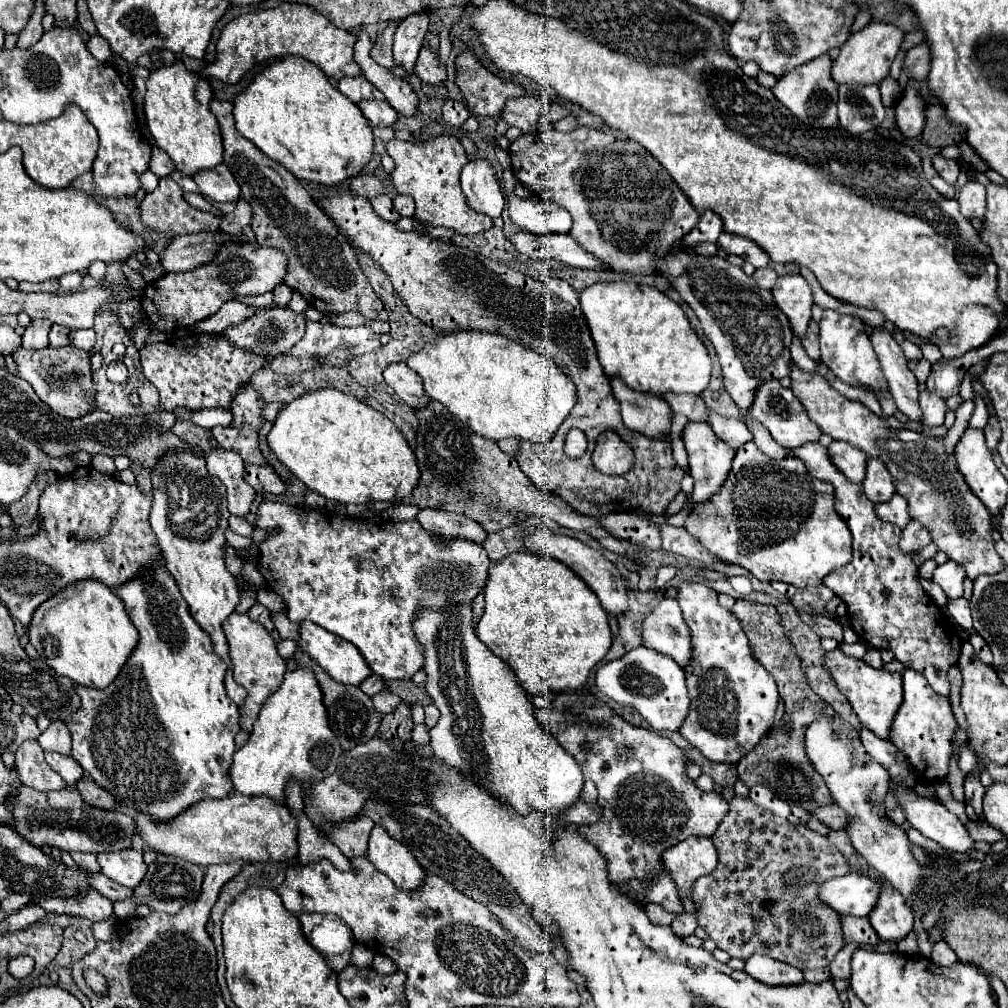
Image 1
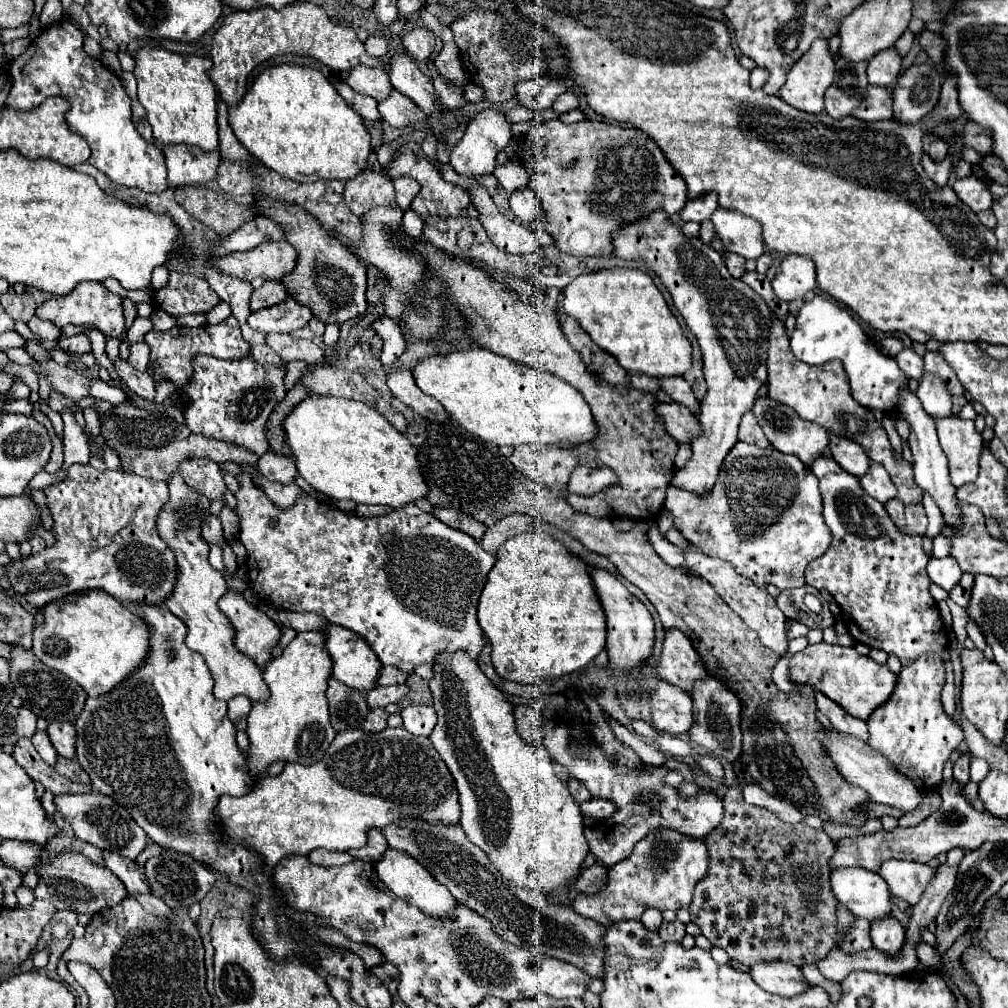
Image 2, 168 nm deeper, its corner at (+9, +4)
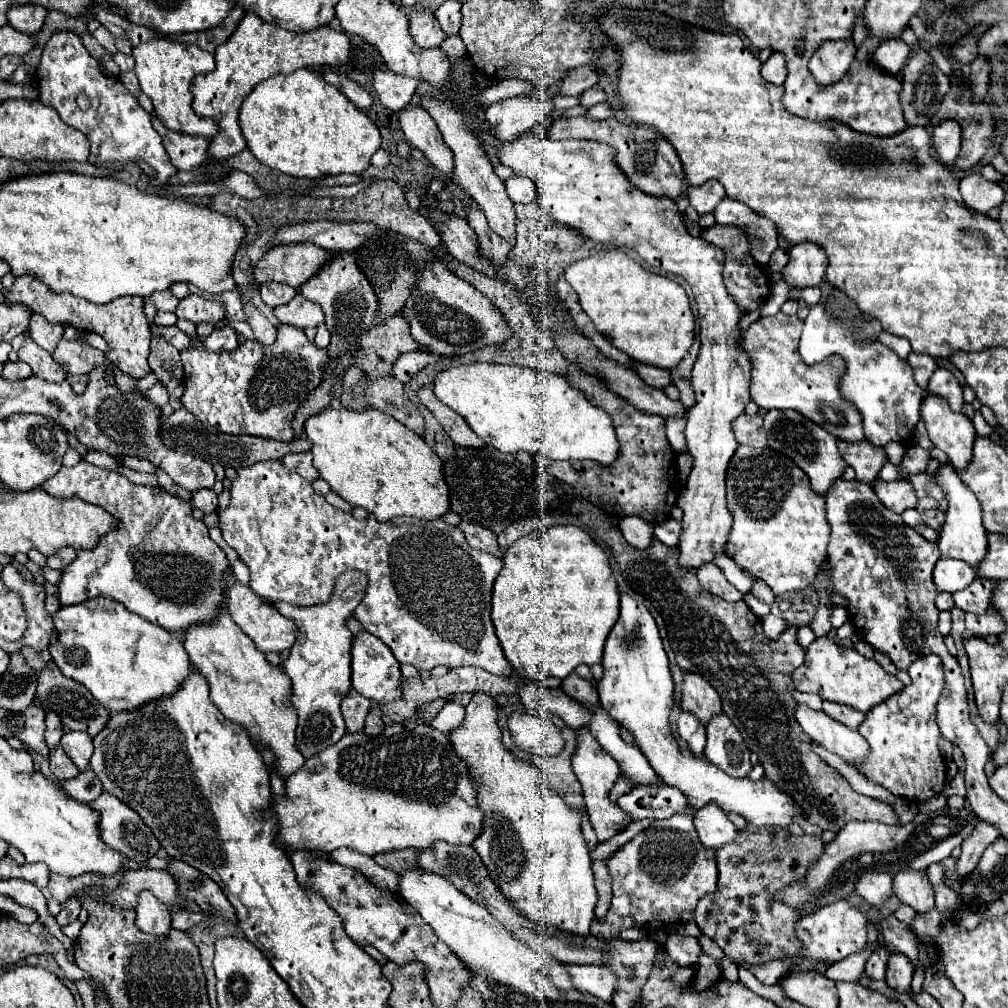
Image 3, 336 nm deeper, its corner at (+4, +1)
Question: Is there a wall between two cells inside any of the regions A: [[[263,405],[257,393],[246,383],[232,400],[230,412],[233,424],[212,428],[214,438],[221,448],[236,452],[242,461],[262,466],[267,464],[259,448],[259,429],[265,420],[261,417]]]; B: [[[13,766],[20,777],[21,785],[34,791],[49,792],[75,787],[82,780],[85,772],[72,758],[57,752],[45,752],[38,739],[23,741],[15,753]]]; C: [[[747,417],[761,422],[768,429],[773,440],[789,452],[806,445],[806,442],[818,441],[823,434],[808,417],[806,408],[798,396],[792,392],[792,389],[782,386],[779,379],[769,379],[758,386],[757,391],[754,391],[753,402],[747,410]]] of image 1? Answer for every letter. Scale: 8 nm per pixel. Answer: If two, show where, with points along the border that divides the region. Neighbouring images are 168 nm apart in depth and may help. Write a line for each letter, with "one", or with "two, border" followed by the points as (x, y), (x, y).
A: one
B: two, border (45, 752), (45, 761), (67, 786)
C: one

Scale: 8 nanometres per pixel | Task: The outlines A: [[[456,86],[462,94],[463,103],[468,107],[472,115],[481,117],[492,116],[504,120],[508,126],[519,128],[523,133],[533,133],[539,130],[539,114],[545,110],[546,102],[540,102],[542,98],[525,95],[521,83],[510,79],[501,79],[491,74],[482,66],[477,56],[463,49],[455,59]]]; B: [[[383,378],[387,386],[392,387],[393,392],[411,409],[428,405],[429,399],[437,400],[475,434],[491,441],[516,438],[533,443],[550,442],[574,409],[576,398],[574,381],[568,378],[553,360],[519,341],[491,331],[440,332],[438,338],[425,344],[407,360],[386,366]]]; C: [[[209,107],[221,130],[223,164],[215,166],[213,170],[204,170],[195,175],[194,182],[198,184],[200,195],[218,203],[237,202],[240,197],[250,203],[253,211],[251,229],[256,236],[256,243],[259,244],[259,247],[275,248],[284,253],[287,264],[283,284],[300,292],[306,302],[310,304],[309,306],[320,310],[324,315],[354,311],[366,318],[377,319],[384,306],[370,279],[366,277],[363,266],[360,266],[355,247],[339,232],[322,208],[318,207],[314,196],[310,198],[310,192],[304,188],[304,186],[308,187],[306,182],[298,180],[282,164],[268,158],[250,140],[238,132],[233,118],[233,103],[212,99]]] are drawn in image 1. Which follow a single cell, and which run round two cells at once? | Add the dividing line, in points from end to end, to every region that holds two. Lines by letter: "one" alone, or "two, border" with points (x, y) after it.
A: two, border (524, 95), (511, 97), (502, 107), (498, 117)
B: two, border (405, 361), (421, 380), (423, 389), (429, 398)
C: two, border (223, 162), (239, 187), (241, 196)

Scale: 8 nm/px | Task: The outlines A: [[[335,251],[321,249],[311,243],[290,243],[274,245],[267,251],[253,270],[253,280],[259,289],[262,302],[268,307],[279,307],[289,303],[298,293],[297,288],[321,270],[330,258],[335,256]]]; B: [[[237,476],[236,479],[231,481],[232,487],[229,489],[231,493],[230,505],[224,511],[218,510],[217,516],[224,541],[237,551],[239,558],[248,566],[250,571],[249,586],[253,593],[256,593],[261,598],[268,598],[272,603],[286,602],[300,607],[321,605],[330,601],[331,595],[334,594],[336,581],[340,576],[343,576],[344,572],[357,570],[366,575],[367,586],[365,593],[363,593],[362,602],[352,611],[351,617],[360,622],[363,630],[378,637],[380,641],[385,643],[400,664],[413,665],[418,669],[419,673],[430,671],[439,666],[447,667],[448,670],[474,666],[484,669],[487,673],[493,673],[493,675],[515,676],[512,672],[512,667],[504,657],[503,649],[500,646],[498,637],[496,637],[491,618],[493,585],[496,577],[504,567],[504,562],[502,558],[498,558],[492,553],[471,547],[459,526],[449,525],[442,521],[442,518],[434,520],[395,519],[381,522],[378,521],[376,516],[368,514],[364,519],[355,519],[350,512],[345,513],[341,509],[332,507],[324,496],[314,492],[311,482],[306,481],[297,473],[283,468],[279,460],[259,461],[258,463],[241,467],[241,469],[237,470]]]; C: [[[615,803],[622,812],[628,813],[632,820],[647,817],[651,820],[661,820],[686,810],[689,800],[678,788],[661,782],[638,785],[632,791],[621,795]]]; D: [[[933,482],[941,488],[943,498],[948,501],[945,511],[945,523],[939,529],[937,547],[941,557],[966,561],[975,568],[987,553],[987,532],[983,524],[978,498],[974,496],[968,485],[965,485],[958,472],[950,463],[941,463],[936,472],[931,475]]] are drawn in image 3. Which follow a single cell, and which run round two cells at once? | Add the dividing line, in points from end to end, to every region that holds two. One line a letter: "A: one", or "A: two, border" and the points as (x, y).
A: two, border (257, 286), (263, 282), (277, 281), (285, 282), (296, 288)
B: one
C: one
D: one

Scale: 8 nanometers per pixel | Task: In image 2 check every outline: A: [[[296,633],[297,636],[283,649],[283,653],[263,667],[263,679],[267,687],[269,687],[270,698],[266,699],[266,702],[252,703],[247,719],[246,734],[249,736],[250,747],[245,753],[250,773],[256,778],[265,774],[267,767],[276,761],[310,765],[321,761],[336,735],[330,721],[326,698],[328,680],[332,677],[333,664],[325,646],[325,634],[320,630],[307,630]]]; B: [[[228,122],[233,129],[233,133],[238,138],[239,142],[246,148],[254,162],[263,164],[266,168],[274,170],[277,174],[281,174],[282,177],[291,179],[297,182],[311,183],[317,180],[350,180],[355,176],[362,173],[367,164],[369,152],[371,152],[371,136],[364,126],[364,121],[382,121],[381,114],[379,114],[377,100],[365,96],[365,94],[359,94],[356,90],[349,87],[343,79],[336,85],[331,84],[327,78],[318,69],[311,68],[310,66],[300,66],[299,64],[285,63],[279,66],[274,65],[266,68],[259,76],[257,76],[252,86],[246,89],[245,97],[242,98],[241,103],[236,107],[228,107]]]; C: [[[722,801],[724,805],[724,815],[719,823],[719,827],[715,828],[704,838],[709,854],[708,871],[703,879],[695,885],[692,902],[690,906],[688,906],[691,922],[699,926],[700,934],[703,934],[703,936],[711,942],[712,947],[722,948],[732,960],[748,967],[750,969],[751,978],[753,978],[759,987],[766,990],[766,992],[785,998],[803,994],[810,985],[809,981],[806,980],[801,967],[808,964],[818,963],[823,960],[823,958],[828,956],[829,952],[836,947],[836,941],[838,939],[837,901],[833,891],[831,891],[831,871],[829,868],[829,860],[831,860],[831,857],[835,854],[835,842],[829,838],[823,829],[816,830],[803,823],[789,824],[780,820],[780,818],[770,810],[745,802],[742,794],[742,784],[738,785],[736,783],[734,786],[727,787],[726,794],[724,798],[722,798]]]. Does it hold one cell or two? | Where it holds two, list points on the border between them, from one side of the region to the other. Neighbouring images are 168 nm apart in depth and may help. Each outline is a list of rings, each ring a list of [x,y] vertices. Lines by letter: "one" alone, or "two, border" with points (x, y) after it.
A: one
B: two, border (334, 85), (340, 97), (364, 120)
C: two, border (800, 967), (789, 961), (774, 960), (761, 961), (749, 968)

